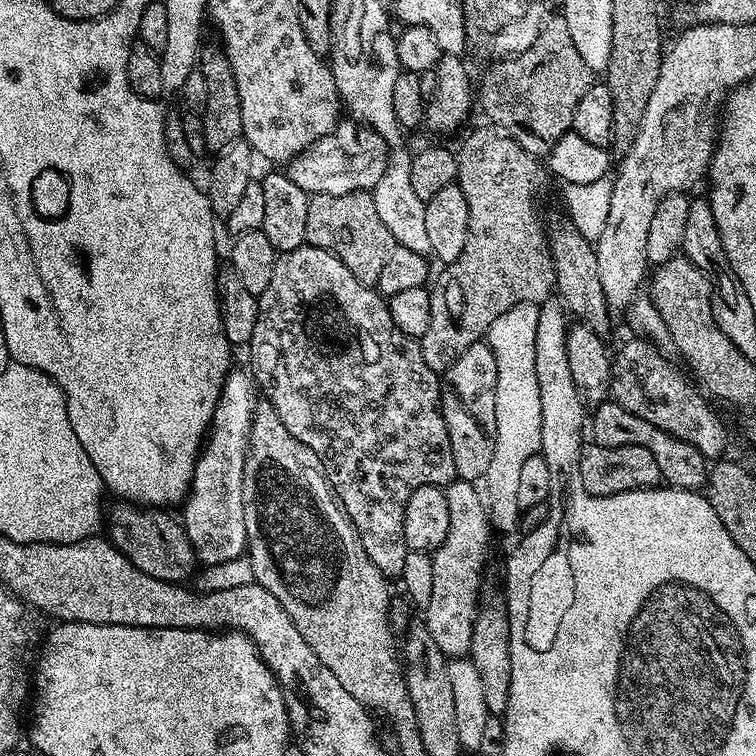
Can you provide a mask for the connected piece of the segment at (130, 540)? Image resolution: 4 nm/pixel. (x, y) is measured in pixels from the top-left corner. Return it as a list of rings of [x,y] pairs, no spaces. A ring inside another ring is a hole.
[[[116,502],[106,512],[107,539],[126,557],[142,574],[169,582],[184,582],[197,571],[196,551],[192,549],[190,538],[184,532],[184,525],[179,519],[167,516],[167,511],[151,506],[141,506],[131,502]]]

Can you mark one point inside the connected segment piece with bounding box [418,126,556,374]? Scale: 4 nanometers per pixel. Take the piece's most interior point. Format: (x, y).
(506, 261)

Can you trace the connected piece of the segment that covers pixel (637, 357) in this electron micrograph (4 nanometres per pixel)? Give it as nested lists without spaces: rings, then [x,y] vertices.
[[[631,339],[614,352],[611,399],[630,414],[646,418],[650,426],[658,426],[658,430],[666,430],[666,434],[674,434],[674,438],[690,442],[690,446],[694,446],[694,450],[703,456],[723,457],[728,448],[728,428],[716,413],[717,405],[695,383],[692,385],[688,381],[689,373],[679,363],[671,364],[651,340]]]

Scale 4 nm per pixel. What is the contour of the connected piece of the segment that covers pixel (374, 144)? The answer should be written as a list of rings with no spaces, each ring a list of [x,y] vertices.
[[[351,123],[337,124],[330,134],[315,140],[307,150],[287,161],[286,175],[290,182],[294,182],[294,186],[309,194],[350,194],[376,187],[378,178],[382,178],[388,165],[390,146],[373,128]]]

